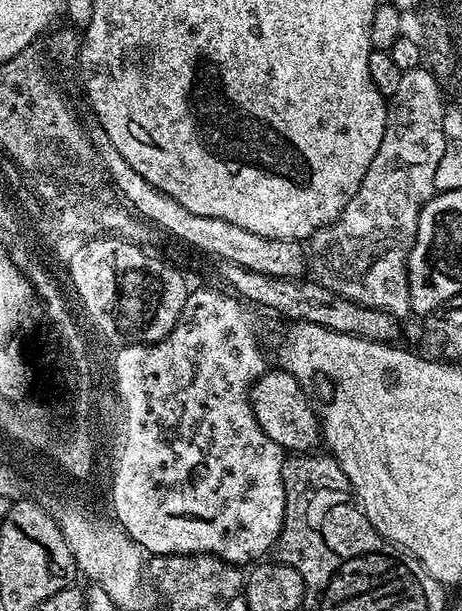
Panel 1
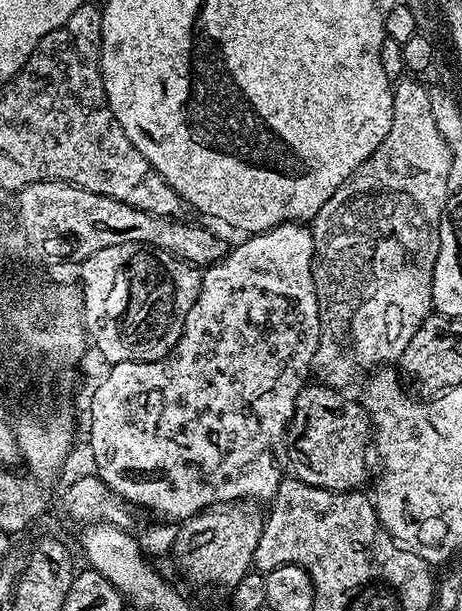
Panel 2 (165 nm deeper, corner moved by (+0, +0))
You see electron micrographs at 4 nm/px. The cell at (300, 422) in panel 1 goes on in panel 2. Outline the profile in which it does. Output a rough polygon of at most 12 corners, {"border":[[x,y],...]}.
{"border":[[305,384],[288,424],[295,479],[365,487],[370,421],[359,399]]}

